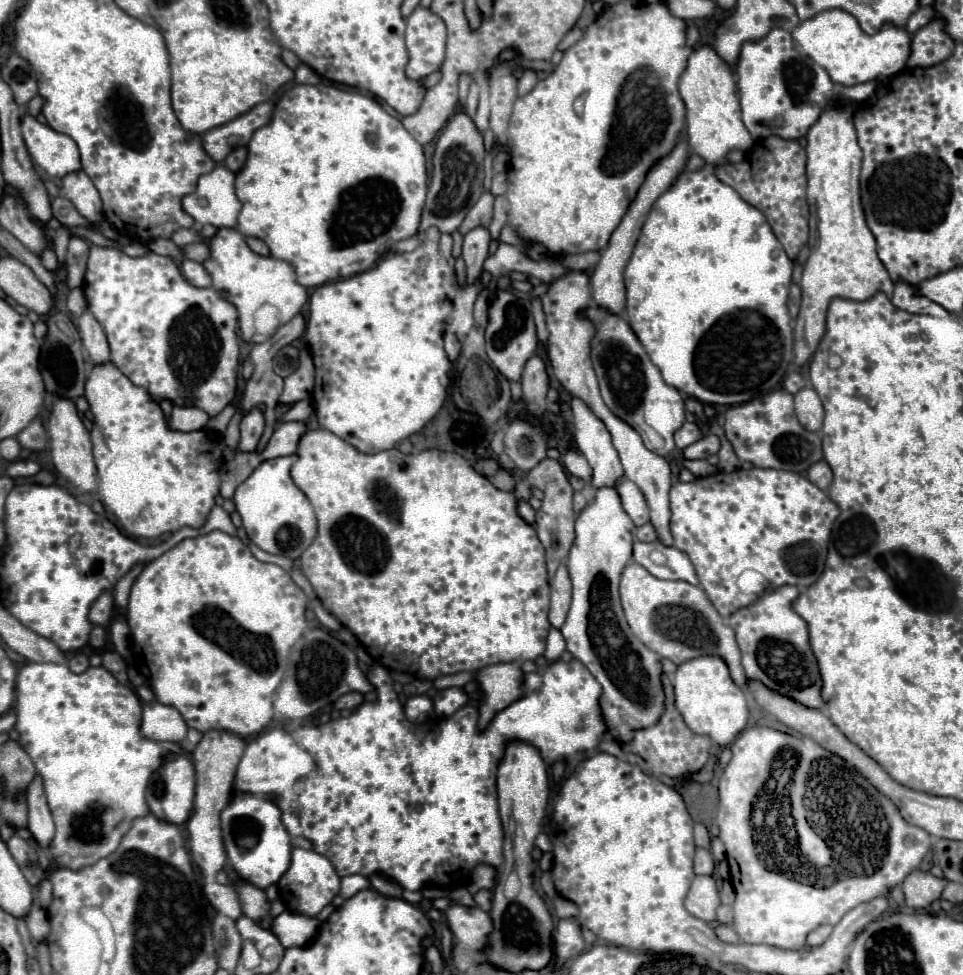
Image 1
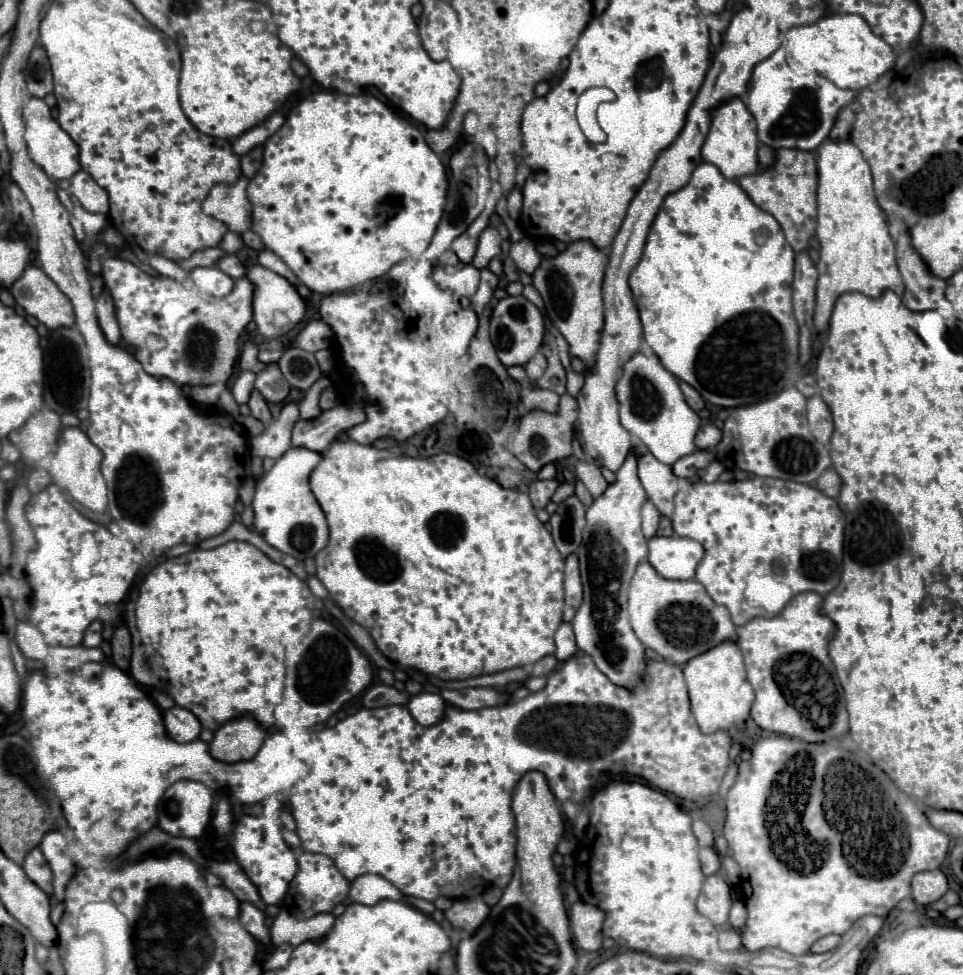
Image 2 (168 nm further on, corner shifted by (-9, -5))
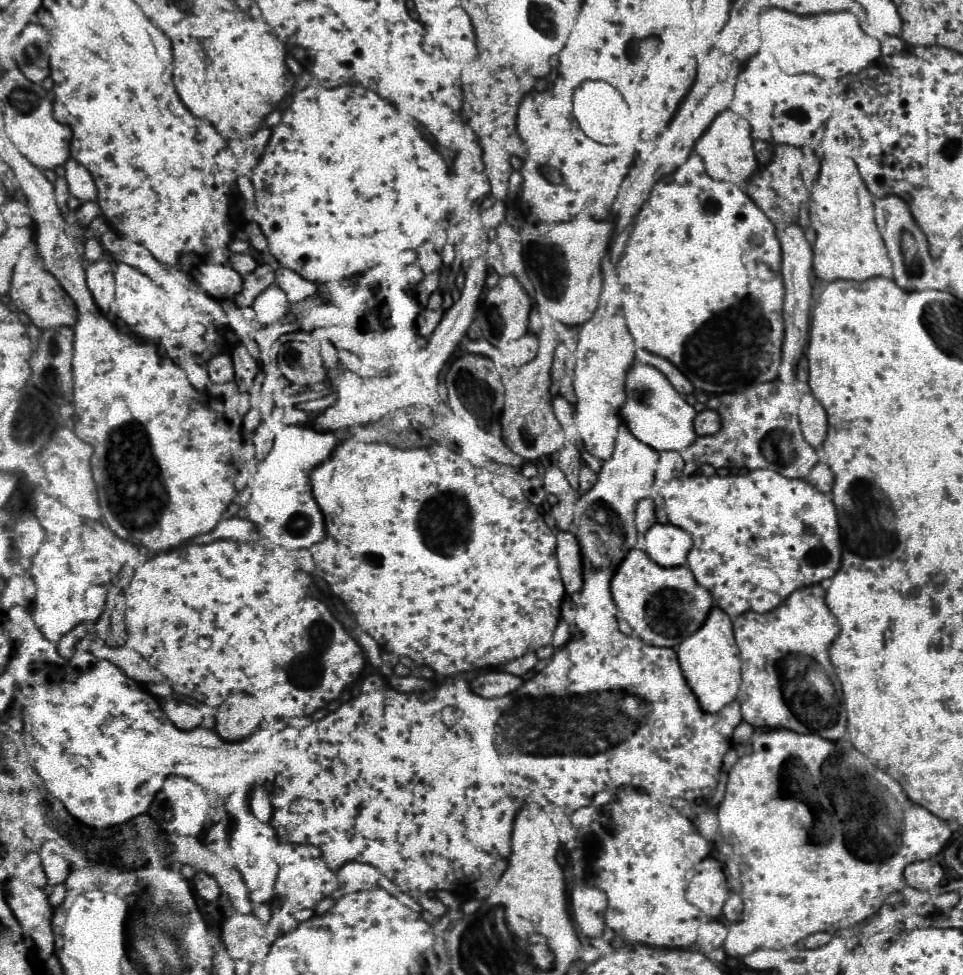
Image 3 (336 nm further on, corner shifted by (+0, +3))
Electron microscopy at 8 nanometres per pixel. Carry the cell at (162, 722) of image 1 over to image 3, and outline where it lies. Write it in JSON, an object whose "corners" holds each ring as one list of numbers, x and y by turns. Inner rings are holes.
{"corners":[[170,699,164,705,168,719,178,727,178,729,194,729,200,725,202,721,202,711,198,709,198,705,180,701,180,699]]}

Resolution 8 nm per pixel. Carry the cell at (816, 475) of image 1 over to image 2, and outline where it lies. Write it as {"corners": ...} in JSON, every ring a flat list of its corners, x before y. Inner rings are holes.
{"corners":[[827,469,819,479,817,479,817,489,821,489,821,493,825,493,827,497,837,497,841,491,841,477,837,475,835,469]]}

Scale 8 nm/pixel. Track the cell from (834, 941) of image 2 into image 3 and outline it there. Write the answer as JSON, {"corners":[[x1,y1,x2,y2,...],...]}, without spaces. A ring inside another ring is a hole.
{"corners":[[820,931,820,933,812,933,812,935,808,935,808,937,804,939,804,947,808,947,808,949,812,949,812,947,820,947,820,945,828,943,830,939,832,939,830,933,824,933,824,931]]}

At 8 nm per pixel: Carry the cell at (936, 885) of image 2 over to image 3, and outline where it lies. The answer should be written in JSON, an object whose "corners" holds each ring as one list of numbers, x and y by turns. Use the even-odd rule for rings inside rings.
{"corners":[[916,861,904,869,904,879,914,889,932,889,942,881,942,867,936,861]]}

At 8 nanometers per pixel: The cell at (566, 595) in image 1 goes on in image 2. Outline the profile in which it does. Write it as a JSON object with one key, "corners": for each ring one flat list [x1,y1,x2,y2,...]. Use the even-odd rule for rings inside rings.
{"corners":[[569,555,565,559,565,611,563,621,571,621,581,607,583,601,583,587,579,579,579,561,577,555]]}

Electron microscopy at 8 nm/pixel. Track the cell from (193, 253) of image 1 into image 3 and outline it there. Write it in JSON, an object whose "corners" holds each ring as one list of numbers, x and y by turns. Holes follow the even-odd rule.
{"corners":[[232,253,228,257,228,265,232,269,236,269,236,273,240,273,240,275,246,275,246,273,250,273,256,267,254,259,248,253]]}

